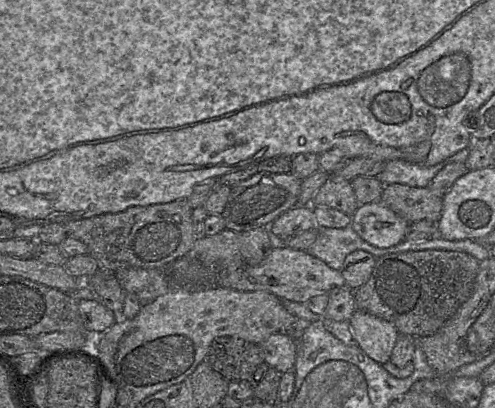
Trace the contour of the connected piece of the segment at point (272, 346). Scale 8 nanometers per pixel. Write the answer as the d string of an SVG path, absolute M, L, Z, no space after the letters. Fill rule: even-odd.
M283 333L272 334L261 344L264 360L270 366L286 373L293 371L297 358L298 343L289 335Z

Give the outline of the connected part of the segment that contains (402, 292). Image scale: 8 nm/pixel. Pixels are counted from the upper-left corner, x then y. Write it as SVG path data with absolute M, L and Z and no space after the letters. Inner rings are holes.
M426 249L376 258L369 280L354 290L356 309L391 323L401 335L436 333L472 295L479 261L460 251Z

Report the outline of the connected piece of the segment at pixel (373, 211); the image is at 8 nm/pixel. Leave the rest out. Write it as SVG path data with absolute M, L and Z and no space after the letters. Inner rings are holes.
M380 201L360 204L350 225L369 244L378 248L395 246L405 240L409 223Z

